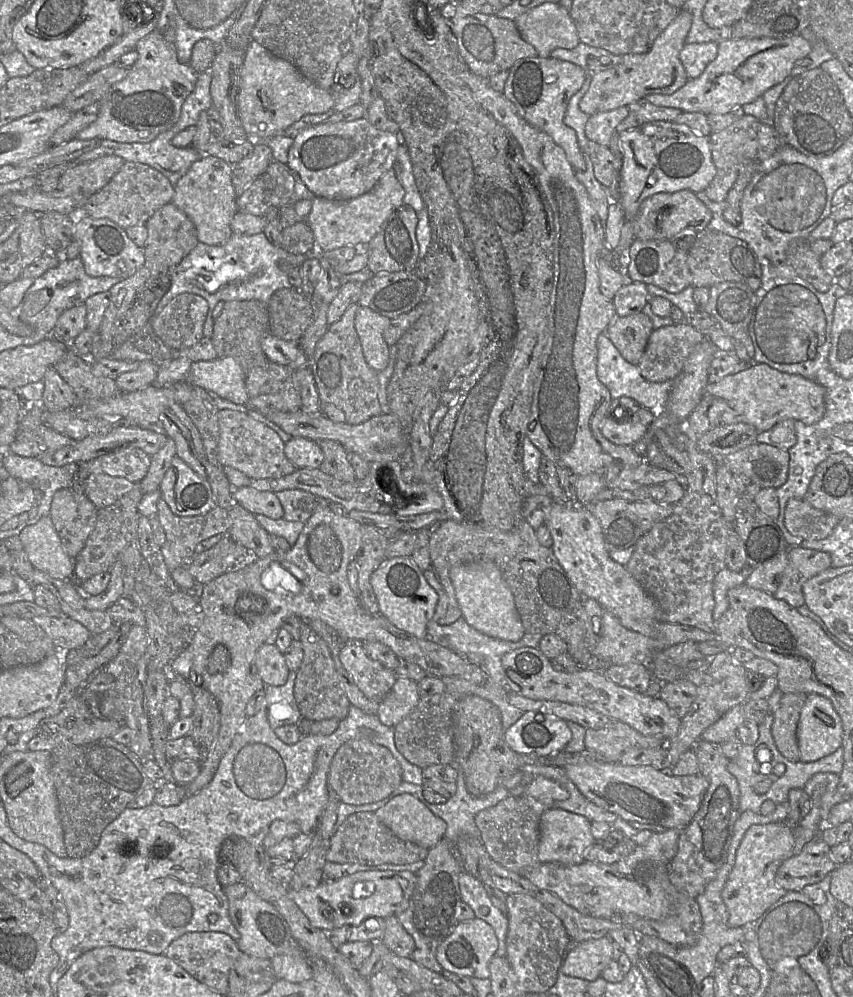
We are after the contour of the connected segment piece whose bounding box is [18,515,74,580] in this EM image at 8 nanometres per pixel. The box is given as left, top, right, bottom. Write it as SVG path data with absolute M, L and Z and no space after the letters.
M50 515L27 526L18 537L34 569L55 579L72 580L74 559L64 550Z

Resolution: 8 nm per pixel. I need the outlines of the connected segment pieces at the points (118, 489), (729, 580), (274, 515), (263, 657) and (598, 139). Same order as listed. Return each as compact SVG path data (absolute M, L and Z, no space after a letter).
M90 474L86 480L85 494L99 510L114 504L133 488L134 484L124 478Z
M746 565L741 571L735 572L726 567L717 573L713 582L715 599L715 607L713 610L714 621L718 621L729 607L728 591L744 584L754 569Z
M250 486L234 488L232 496L243 508L253 515L264 515L271 519L283 519L284 510L270 491L259 491Z
M264 643L255 655L255 666L265 686L281 686L288 678L289 668L284 653L275 644Z
M619 107L590 116L585 127L586 137L590 141L609 147L617 126L628 115L628 107Z

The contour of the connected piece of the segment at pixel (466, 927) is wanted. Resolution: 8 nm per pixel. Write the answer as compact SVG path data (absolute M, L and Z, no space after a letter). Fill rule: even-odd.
M473 918L458 922L436 950L436 960L445 971L469 978L487 979L489 964L498 950L498 939L493 928L484 920Z

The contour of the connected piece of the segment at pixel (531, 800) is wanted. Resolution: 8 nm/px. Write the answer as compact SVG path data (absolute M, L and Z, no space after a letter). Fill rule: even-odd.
M537 776L524 787L522 797L533 811L537 814L543 814L548 809L553 808L555 802L566 800L569 793L558 782Z

